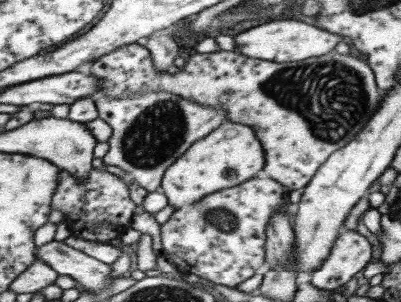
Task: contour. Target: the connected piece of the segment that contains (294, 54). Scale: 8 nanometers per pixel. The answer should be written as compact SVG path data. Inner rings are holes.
M278 20L258 24L254 28L250 26L233 36L235 51L248 58L258 60L270 60L277 63L293 63L333 51L335 44L341 41L342 36L326 32L324 29L314 27L296 20Z

